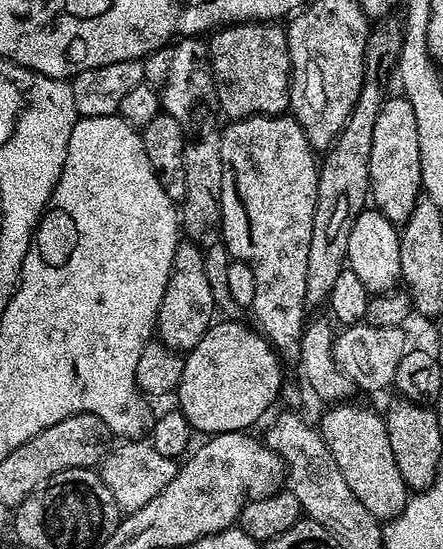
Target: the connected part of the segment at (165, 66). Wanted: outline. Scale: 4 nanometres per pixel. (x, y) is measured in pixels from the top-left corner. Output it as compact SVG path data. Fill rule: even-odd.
M178 38L145 57L145 83L156 90L162 103L162 111L172 114L172 118L186 122L198 104L214 90L214 76L210 72L210 50L202 38Z

